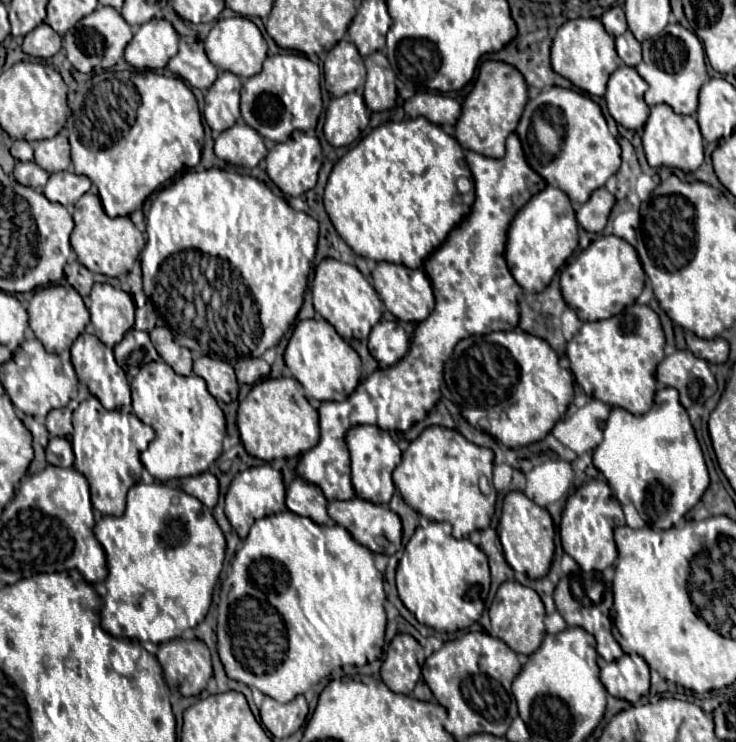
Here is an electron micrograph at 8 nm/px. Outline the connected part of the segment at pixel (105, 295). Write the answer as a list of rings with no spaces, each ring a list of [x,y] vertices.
[[[95,284],[89,296],[89,312],[91,312],[91,324],[95,336],[109,348],[119,344],[129,328],[133,328],[133,320],[129,320],[129,312],[135,310],[135,304],[127,292],[121,288],[115,288],[111,284]]]

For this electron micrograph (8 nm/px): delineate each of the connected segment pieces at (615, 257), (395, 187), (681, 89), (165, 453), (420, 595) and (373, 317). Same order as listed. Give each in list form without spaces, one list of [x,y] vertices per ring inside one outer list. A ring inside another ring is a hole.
[[[601,236],[583,250],[561,272],[561,292],[565,302],[583,320],[603,320],[615,316],[625,306],[633,304],[645,286],[645,272],[635,248],[617,236]]]
[[[425,118],[387,122],[373,128],[333,166],[323,202],[335,230],[355,254],[375,262],[385,260],[405,264],[407,268],[419,268],[423,260],[445,240],[449,230],[465,218],[473,204],[473,194],[461,194],[455,186],[461,176],[471,180],[471,170],[465,162],[463,148],[453,136],[445,134]]]
[[[678,23],[668,24],[663,36],[655,36],[643,42],[643,60],[637,66],[637,72],[649,84],[649,90],[645,92],[645,102],[649,106],[667,104],[673,108],[675,114],[695,114],[699,88],[709,80],[707,68],[705,68],[703,44],[699,42],[694,32]],[[691,56],[697,56],[695,68],[689,62]]]
[[[165,362],[145,364],[131,382],[131,399],[135,416],[155,430],[153,442],[141,454],[141,462],[153,478],[197,476],[221,454],[225,416],[199,376],[179,376]]]
[[[429,522],[425,528],[417,528],[419,534],[412,536],[404,547],[395,580],[401,602],[417,622],[451,634],[469,628],[481,618],[491,576],[487,554],[469,538],[457,540],[447,536],[441,523]]]
[[[325,258],[315,268],[313,306],[315,306],[315,312],[319,312],[347,342],[351,340],[365,342],[371,328],[381,320],[381,312],[383,312],[381,298],[367,282],[367,278],[357,270],[357,266],[339,262],[335,258]]]

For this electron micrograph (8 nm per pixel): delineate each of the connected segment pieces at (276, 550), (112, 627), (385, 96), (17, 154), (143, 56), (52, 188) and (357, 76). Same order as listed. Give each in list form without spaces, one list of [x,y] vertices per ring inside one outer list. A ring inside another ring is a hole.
[[[289,510],[257,520],[251,526],[249,536],[245,538],[243,546],[235,556],[233,574],[229,578],[231,578],[231,590],[227,594],[229,600],[227,624],[219,626],[221,632],[217,630],[219,634],[217,650],[229,678],[239,680],[247,686],[255,686],[265,696],[271,696],[273,700],[285,704],[291,702],[295,696],[305,694],[311,686],[319,684],[325,676],[331,674],[333,668],[365,666],[381,658],[385,646],[385,626],[387,626],[383,576],[381,572],[377,572],[373,564],[373,552],[357,544],[353,536],[345,532],[345,528],[337,524],[335,526],[313,524],[311,520],[303,522],[301,516]],[[267,562],[279,564],[281,570],[273,572],[275,582],[257,584],[253,576],[255,566]]]
[[[135,484],[127,494],[125,514],[121,518],[103,516],[95,524],[95,536],[105,548],[109,566],[109,576],[105,580],[107,596],[101,612],[101,626],[109,634],[161,644],[179,638],[205,618],[225,558],[225,536],[211,510],[197,498],[165,484]]]
[[[373,52],[365,56],[367,68],[367,82],[365,82],[365,104],[369,110],[389,110],[397,99],[397,76],[391,68],[387,58],[381,52]]]
[[[15,140],[13,146],[11,146],[11,156],[17,158],[17,160],[33,160],[33,148],[29,142],[25,140]]]
[[[151,20],[139,26],[125,48],[125,60],[135,68],[165,68],[177,54],[177,32],[167,20]]]
[[[57,172],[49,176],[49,182],[43,188],[43,194],[57,204],[71,206],[75,204],[85,192],[89,192],[91,180],[87,176],[79,176],[75,172]]]
[[[341,40],[335,48],[329,50],[323,66],[325,88],[333,96],[353,92],[365,82],[363,58],[357,52],[355,44],[347,40]]]

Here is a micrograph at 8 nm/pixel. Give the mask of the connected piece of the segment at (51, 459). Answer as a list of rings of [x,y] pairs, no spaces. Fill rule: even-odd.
[[[49,438],[47,446],[47,462],[59,468],[73,466],[73,450],[67,438]]]

